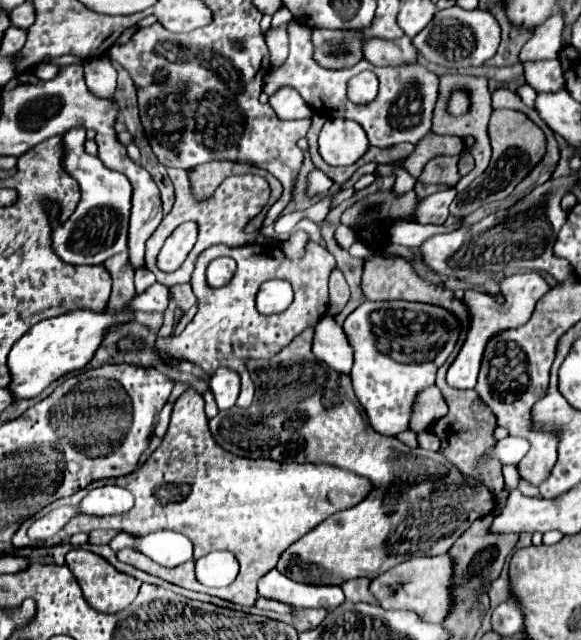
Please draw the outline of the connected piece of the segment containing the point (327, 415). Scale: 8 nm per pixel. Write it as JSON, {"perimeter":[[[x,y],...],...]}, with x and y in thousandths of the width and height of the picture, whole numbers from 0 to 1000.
{"perimeter":[[[527,514],[523,520],[506,527],[503,536],[465,564],[427,561],[423,573],[427,580],[434,580],[432,589],[441,598],[437,630],[427,639],[410,639],[410,636],[389,639],[386,645],[375,645],[361,658],[361,673],[368,689],[403,711],[420,711],[430,717],[468,714],[485,720],[575,727],[606,736],[613,742],[633,745],[640,755],[640,767],[630,773],[627,783],[558,811],[551,820],[544,820],[509,848],[503,848],[482,867],[475,889],[496,905],[513,911],[589,914],[596,905],[606,902],[644,905],[654,895],[699,877],[699,870],[709,864],[723,864],[730,870],[764,867],[775,858],[775,852],[785,845],[785,839],[792,839],[792,833],[799,833],[799,827],[812,820],[812,814],[847,798],[847,789],[854,786],[847,770],[840,770],[840,764],[833,764],[833,758],[816,745],[799,745],[781,733],[771,733],[764,745],[733,739],[726,748],[719,742],[695,748],[692,720],[723,720],[723,714],[716,717],[699,695],[692,695],[678,683],[661,683],[647,677],[633,664],[633,655],[627,652],[627,639],[620,639],[620,630],[606,614],[602,589],[565,577],[565,570],[551,570],[551,564],[537,558],[534,548],[537,520],[540,514]]]}

